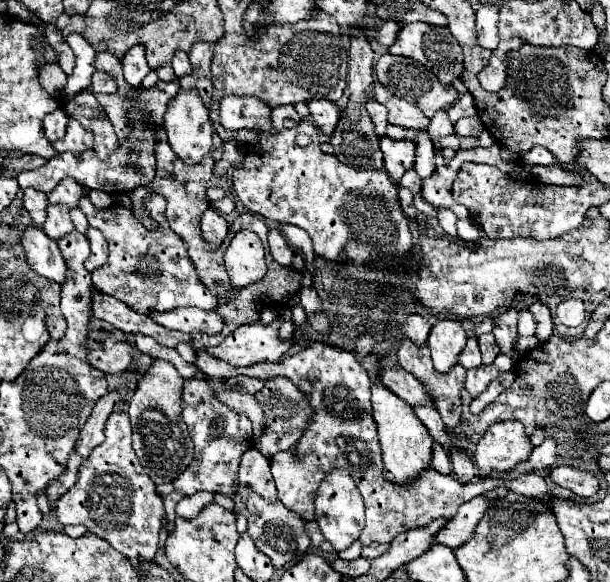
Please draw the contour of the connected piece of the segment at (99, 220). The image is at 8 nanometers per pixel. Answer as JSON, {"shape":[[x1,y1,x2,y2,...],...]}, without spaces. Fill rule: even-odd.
{"shape":[[88,196,80,198,78,208,86,214,88,222,104,234,110,244,108,262,92,272,92,282,96,290,122,300,124,304,142,314,146,314,148,310,168,312,180,306,214,310,220,304,220,300,210,294,198,280,184,242,176,232,172,232,172,228,168,228,168,224,160,224,156,232,148,232,128,208,120,204,96,208,88,200]]}

